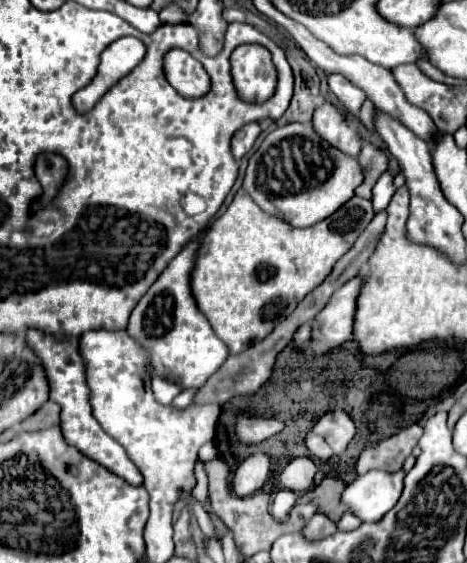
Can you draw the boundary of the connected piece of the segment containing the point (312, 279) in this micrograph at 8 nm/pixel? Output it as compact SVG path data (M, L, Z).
M239 189L227 211L205 231L191 271L191 293L197 307L229 347L229 355L239 355L251 343L265 339L279 323L279 315L283 321L331 273L333 263L349 251L371 219L371 201L353 197L321 223L297 229L263 213Z

